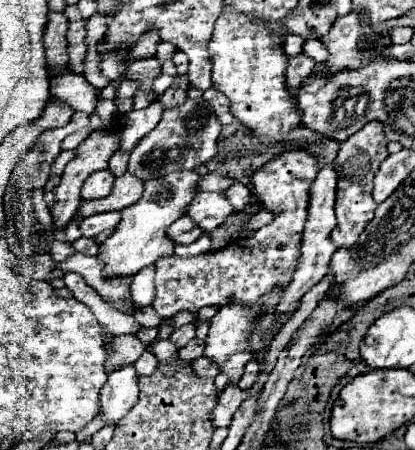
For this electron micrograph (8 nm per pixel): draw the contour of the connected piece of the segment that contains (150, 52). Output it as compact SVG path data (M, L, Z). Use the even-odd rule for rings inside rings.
M150 29L146 31L144 35L140 35L140 39L136 41L132 53L134 53L134 59L144 59L144 57L154 57L156 55L156 45L160 41L160 35L156 33L156 29Z

